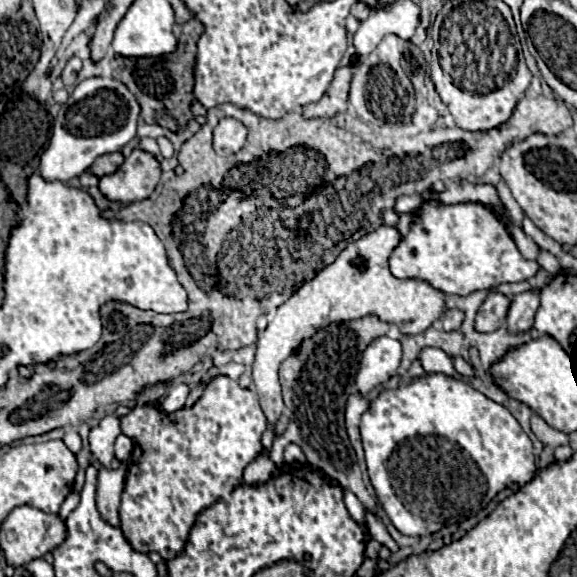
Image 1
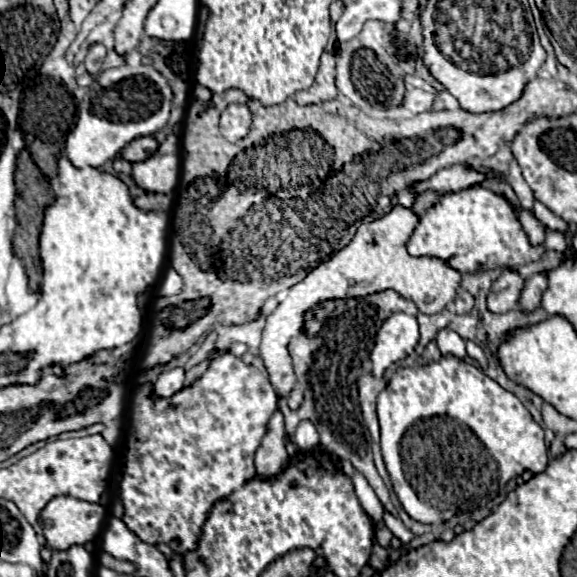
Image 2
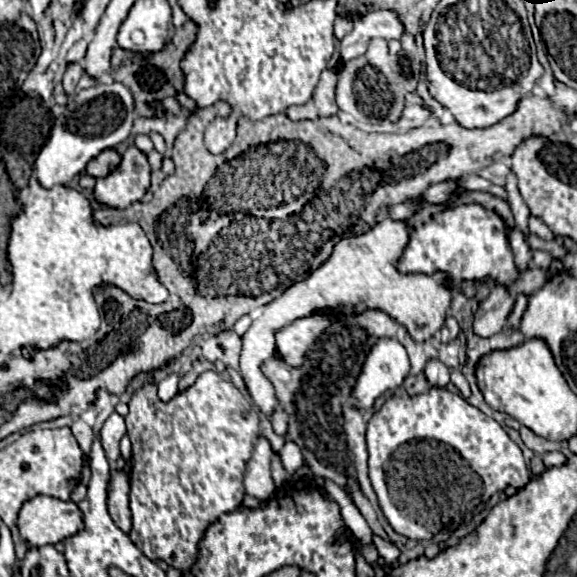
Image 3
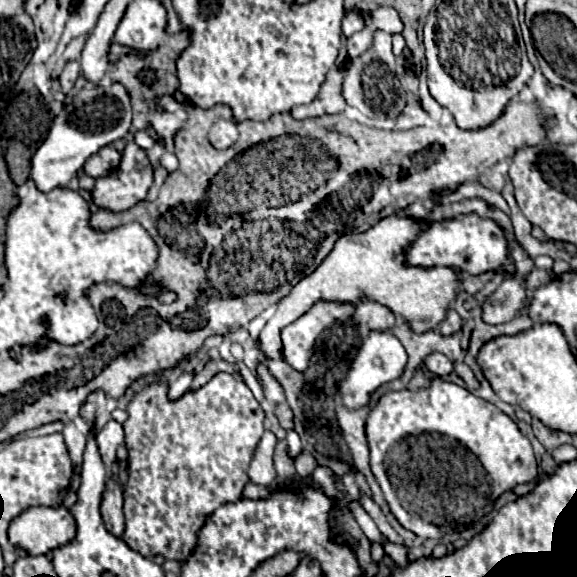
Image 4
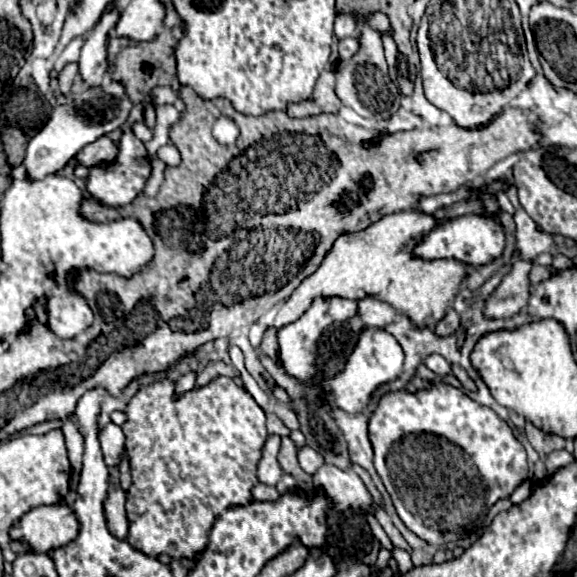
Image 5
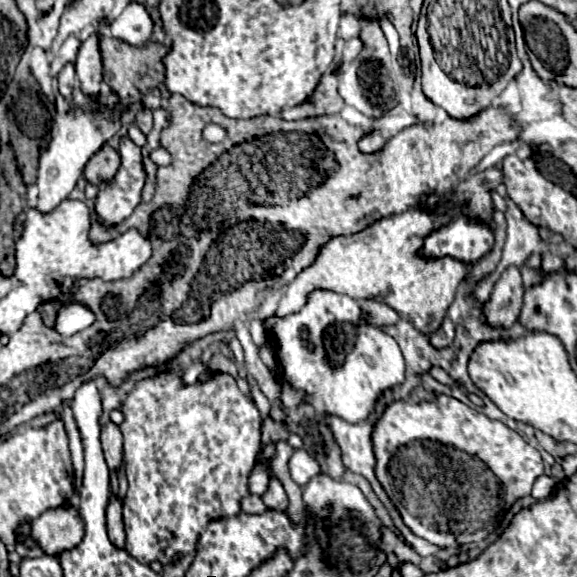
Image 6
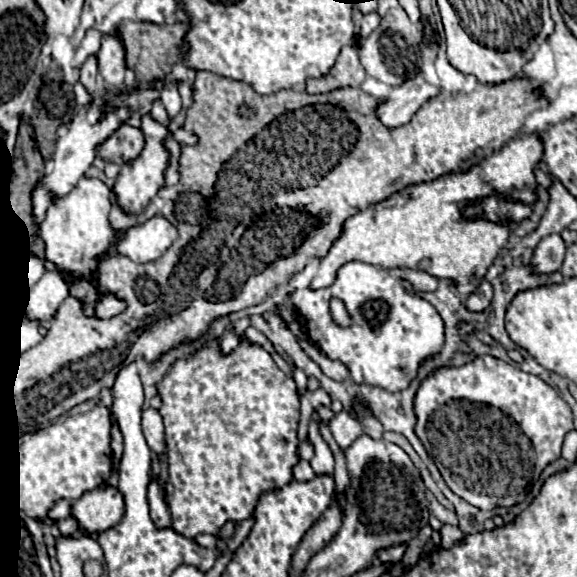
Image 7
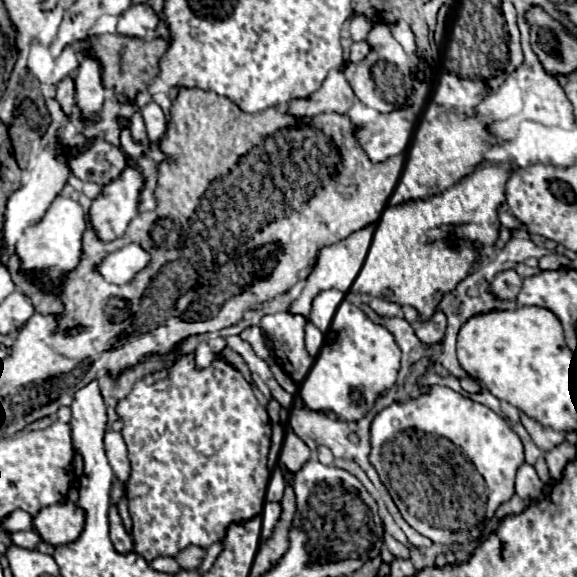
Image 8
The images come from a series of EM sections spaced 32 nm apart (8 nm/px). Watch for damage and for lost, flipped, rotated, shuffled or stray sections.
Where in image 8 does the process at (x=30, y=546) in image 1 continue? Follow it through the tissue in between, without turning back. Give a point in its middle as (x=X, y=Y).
(x=59, y=525)

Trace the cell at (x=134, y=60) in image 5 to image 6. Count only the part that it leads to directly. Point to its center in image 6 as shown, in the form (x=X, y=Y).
(x=130, y=71)

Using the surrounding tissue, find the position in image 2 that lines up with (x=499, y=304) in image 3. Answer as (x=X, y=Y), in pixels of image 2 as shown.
(x=515, y=281)

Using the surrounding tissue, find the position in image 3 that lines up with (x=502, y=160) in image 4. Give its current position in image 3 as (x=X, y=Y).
(x=508, y=153)

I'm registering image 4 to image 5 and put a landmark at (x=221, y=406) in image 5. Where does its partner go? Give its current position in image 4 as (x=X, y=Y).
(x=219, y=402)

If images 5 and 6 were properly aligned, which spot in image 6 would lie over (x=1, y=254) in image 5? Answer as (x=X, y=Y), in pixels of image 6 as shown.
(x=13, y=274)

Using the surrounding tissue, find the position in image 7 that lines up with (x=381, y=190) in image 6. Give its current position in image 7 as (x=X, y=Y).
(x=409, y=159)

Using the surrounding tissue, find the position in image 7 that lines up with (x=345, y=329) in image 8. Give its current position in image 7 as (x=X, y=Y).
(x=387, y=302)

